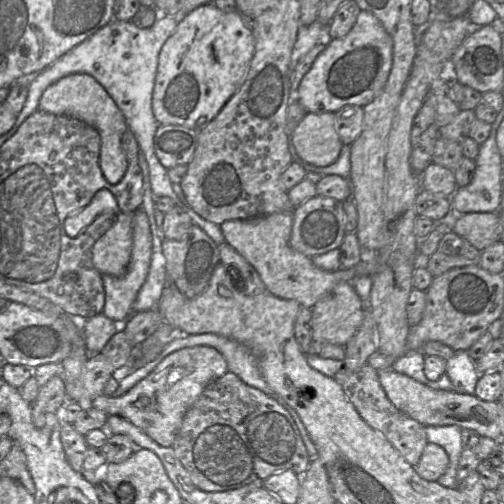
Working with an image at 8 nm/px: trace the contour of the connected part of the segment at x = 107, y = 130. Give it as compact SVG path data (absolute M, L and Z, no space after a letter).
M76 73L61 78L45 89L39 100L38 110L70 116L93 127L101 139L99 165L104 178L110 184L121 181L127 170L127 159L121 147L121 138L128 127L121 110L92 76Z

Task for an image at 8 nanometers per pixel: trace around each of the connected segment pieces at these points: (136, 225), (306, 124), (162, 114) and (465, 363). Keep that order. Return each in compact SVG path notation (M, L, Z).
M140 207L133 213L132 219L132 252L126 272L120 277L102 275L105 292L105 304L102 314L121 325L131 316L131 308L139 290L144 284L152 259L152 234L145 211Z
M331 112L306 113L290 139L298 155L318 167L333 164L344 146L336 131L335 113Z
M209 3L180 16L176 29L159 53L152 93L152 111L159 125L180 125L198 131L206 126L243 83L254 51L253 32L238 11L227 13Z
M459 350L454 351L453 356L447 360L446 374L454 391L473 395L481 373L468 351Z

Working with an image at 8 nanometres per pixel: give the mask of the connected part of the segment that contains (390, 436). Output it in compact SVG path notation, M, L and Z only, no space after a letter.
M368 363L355 371L344 368L336 378L350 402L354 405L361 418L373 429L381 432L401 456L415 467L428 444L425 427L416 420L398 410L387 397L379 380L379 373Z

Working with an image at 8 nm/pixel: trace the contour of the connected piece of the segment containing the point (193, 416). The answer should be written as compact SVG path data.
M230 371L211 382L187 410L172 447L193 484L205 492L237 489L282 471L293 471L301 477L310 465L289 413Z

